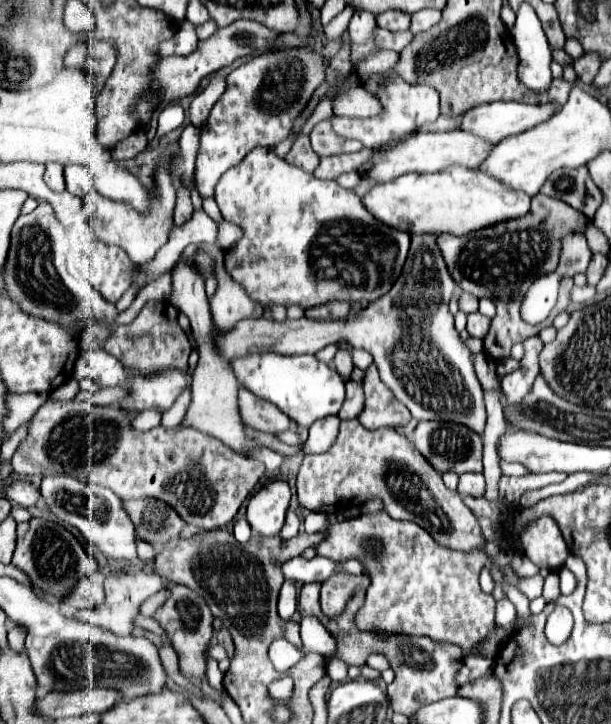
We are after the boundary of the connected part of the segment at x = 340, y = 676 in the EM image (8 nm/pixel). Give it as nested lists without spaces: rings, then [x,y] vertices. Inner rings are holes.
[[[333,658],[327,665],[327,674],[332,681],[344,681],[347,677],[348,666],[343,661]]]

